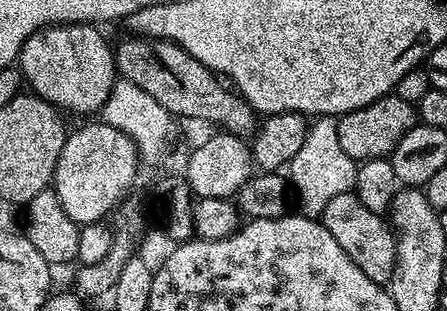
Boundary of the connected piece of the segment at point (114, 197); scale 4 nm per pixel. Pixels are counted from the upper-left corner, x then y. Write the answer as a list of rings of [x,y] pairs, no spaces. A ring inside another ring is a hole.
[[[96,121],[76,132],[73,130],[62,145],[62,153],[58,153],[54,176],[54,190],[62,209],[66,209],[66,217],[83,225],[101,222],[109,213],[115,212],[131,192],[128,190],[136,179],[136,166],[141,163],[134,141],[130,141],[122,129]]]

